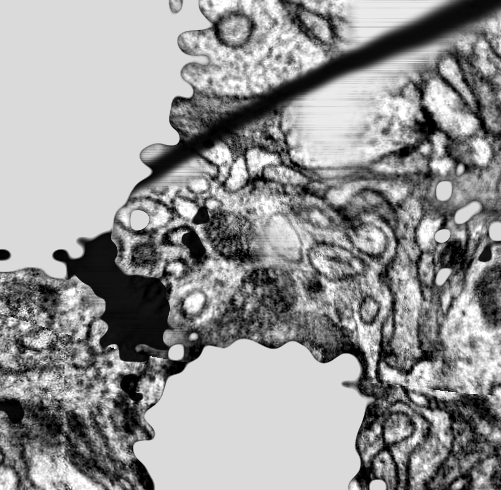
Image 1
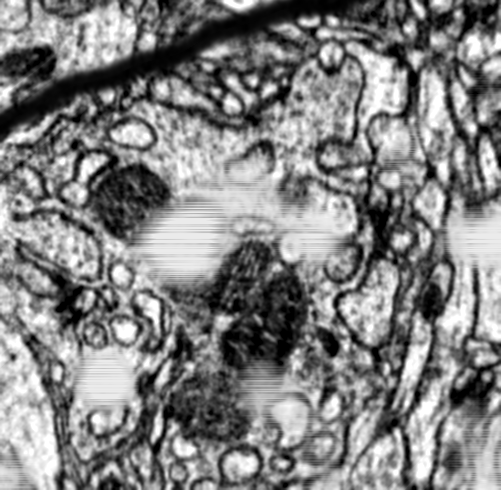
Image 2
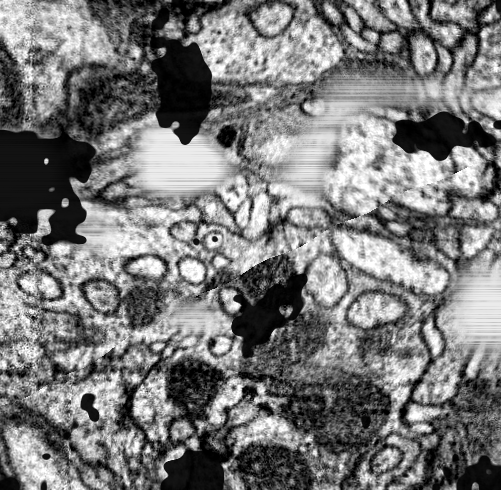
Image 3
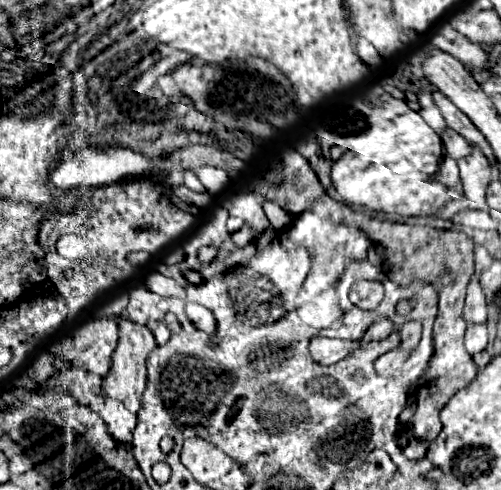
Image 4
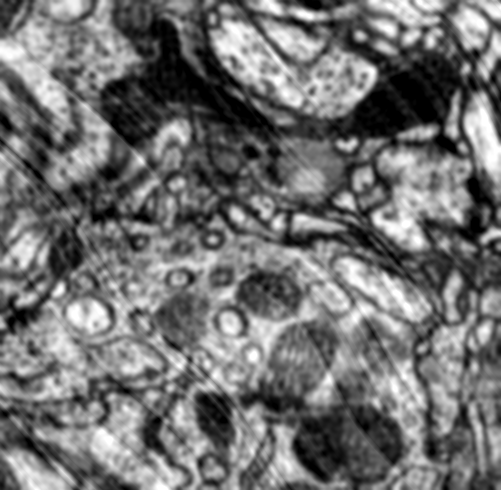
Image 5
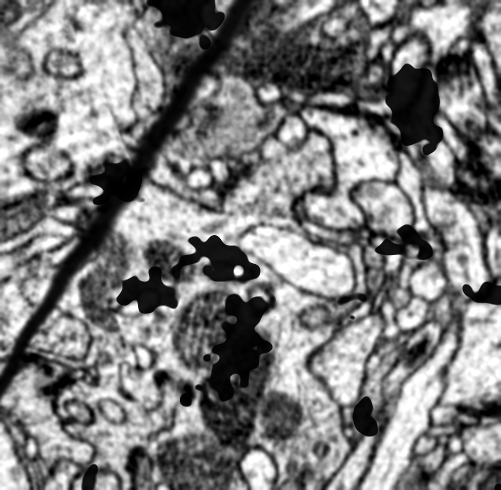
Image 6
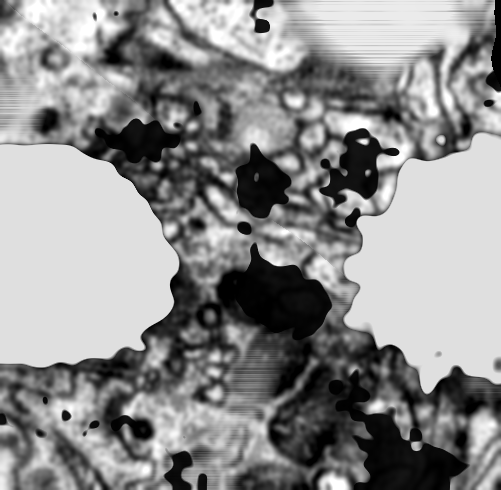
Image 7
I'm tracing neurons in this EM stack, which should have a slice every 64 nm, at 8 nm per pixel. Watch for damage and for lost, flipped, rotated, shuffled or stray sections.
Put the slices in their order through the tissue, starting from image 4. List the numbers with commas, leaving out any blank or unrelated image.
4, 1, 3, 5, 7, 6, 2

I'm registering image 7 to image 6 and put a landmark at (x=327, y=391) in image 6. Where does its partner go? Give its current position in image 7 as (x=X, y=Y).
(x=400, y=403)

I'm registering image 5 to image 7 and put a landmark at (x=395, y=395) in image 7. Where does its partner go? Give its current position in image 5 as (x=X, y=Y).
(x=416, y=400)

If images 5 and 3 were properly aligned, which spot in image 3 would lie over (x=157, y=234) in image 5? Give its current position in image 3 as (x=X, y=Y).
(x=118, y=221)

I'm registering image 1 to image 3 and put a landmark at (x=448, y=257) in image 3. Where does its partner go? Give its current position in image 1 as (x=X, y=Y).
(x=372, y=209)

